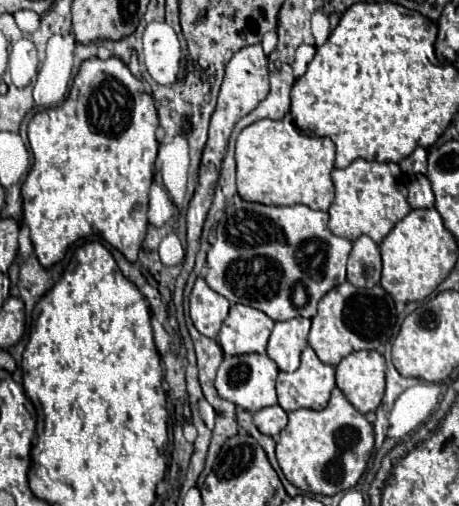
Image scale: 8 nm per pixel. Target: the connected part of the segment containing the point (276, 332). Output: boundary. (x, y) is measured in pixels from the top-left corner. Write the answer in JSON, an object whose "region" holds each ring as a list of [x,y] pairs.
{"region":[[[291,318],[285,322],[275,322],[267,346],[267,356],[279,366],[279,370],[297,370],[301,352],[307,348],[309,326],[309,318]]]}

